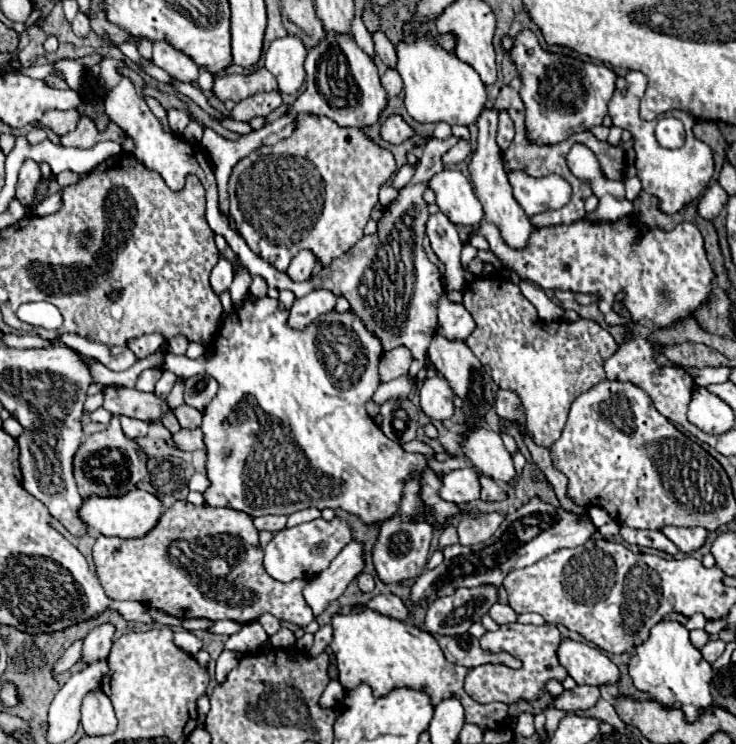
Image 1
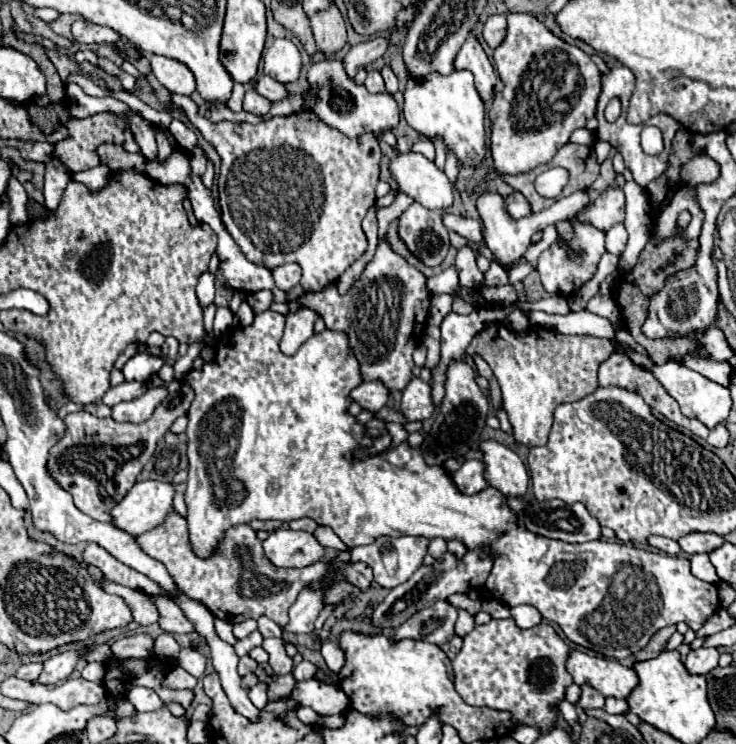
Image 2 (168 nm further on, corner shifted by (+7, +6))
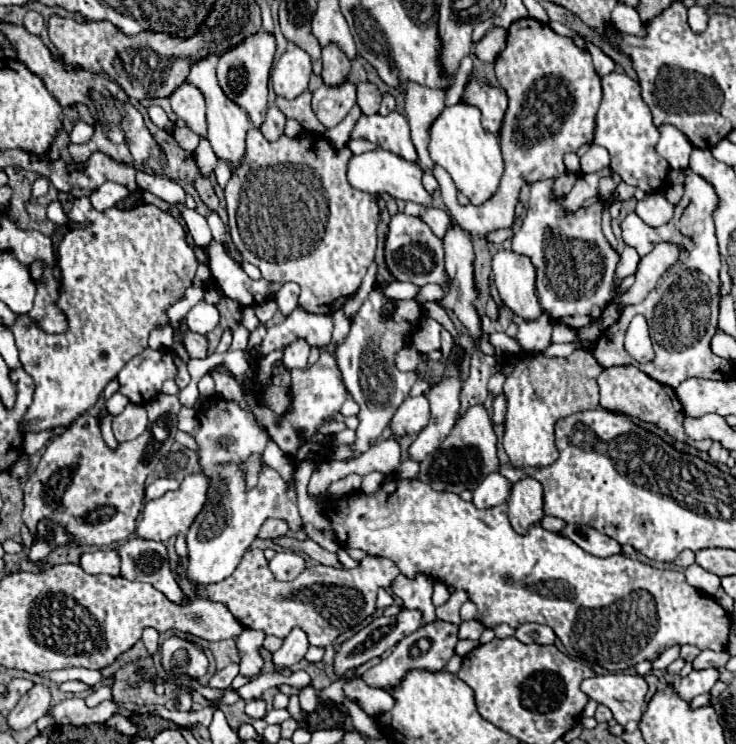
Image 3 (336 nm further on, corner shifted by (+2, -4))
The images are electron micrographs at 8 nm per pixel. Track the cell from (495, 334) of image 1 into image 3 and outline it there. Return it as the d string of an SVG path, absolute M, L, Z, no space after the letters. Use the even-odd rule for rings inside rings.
M579 349L567 357L545 357L543 353L511 355L503 363L513 367L503 383L507 399L503 447L515 467L551 465L559 455L553 437L555 423L577 411L599 407L597 377L603 373L603 367L593 353Z

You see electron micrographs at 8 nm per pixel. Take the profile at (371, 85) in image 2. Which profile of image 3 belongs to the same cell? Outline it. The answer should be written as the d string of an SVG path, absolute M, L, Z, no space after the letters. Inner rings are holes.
M359 83L357 85L357 103L361 107L361 111L365 115L373 115L379 111L379 105L381 105L381 93L377 89L377 85L373 83Z

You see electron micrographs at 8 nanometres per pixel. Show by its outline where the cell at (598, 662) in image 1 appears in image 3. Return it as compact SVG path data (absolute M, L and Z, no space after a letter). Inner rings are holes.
M595 675L581 683L581 691L597 703L609 707L621 725L627 721L639 721L643 715L647 683L641 675Z

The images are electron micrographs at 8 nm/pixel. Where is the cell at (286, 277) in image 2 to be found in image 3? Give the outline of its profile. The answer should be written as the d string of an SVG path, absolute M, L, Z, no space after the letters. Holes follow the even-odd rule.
M283 283L275 295L275 303L283 315L289 315L299 305L299 285L297 283Z

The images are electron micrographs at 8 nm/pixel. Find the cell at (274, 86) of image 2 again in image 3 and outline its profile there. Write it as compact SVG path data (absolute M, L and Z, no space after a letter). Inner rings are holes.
M303 91L299 97L295 99L285 99L285 97L277 97L275 105L283 111L285 117L289 119L297 119L305 125L307 131L311 133L325 133L327 129L317 121L317 117L311 111L311 93Z

